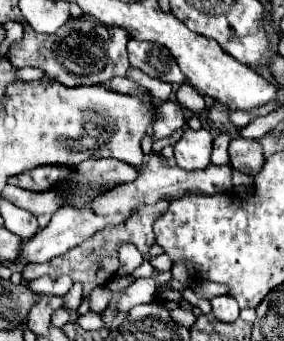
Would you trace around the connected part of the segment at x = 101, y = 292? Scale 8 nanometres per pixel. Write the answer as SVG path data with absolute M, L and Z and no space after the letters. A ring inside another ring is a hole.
M102 285L102 287L98 287L98 289L94 289L92 293L90 293L90 311L94 311L94 313L102 313L104 311L104 307L108 305L108 301L110 301L110 289L106 287L106 285Z

